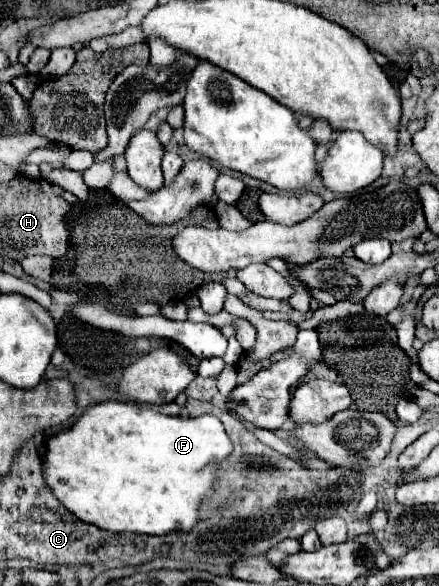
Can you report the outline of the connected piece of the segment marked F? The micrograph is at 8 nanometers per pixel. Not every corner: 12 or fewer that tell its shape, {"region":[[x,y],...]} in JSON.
{"region":[[110,400],[46,442],[108,532],[190,532],[234,446],[214,416]]}

